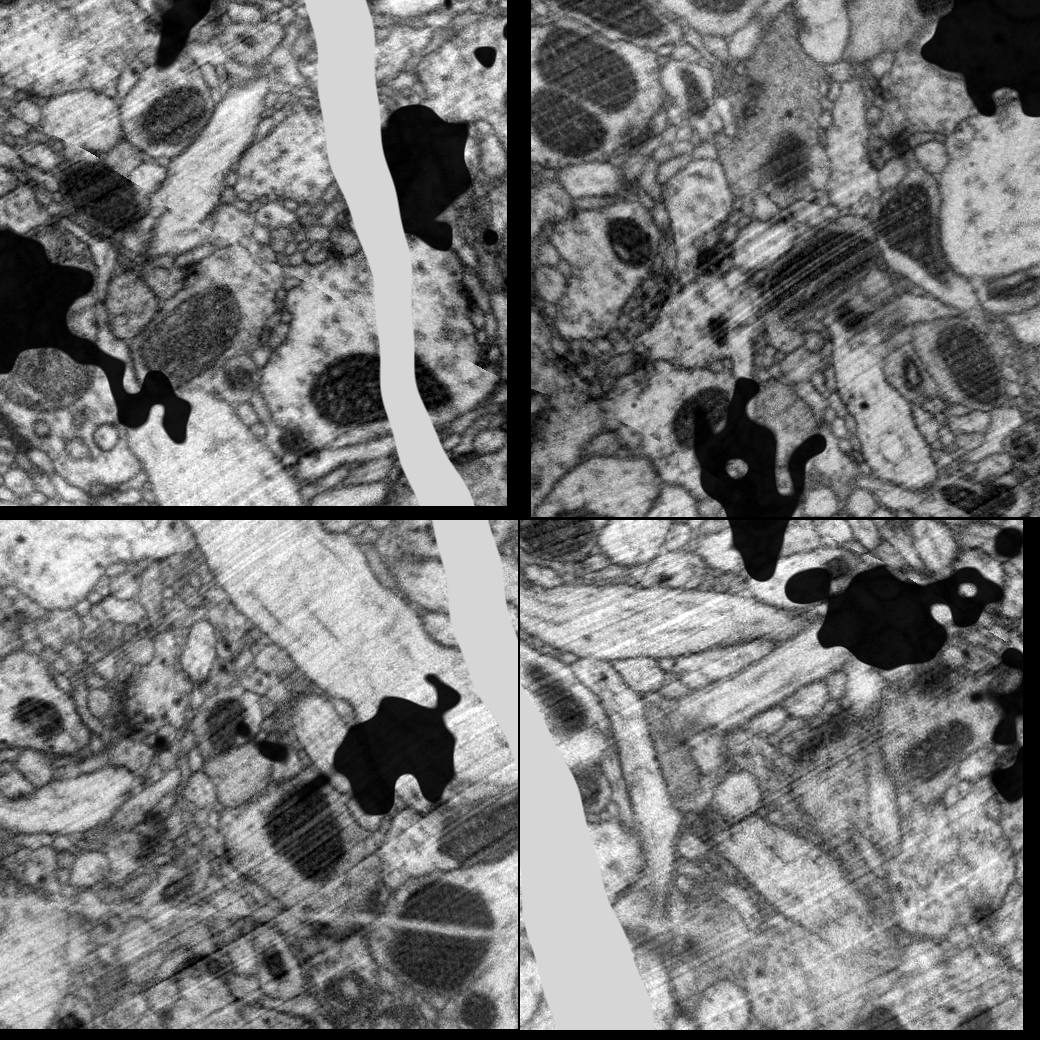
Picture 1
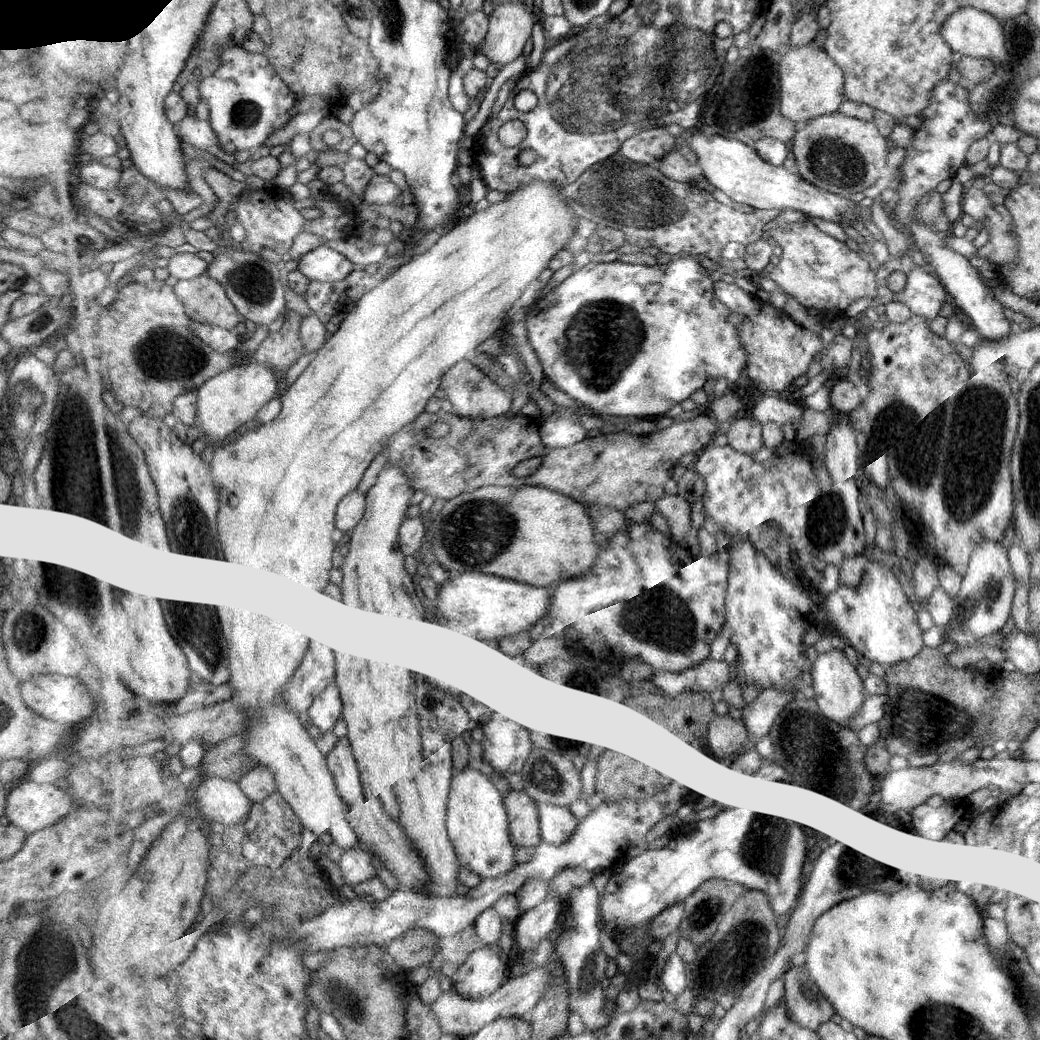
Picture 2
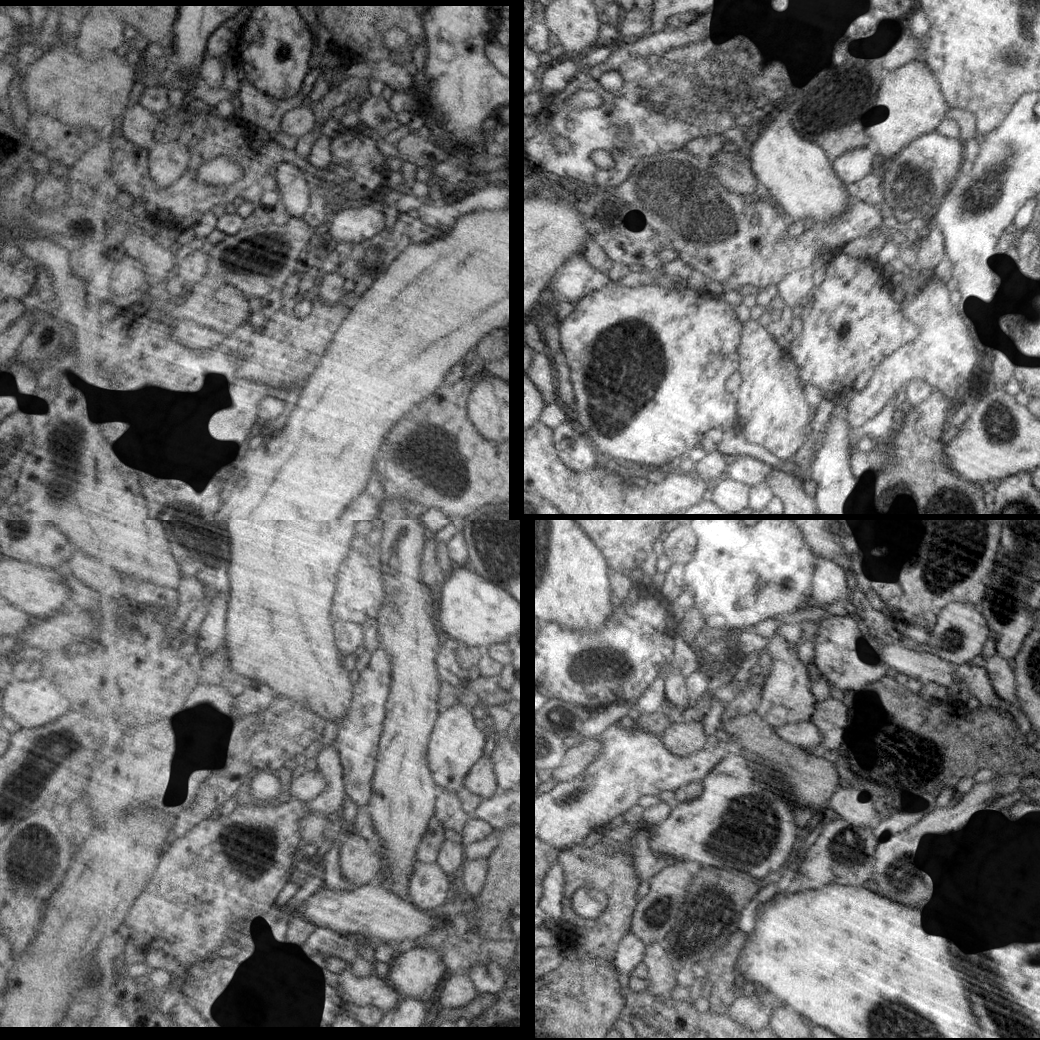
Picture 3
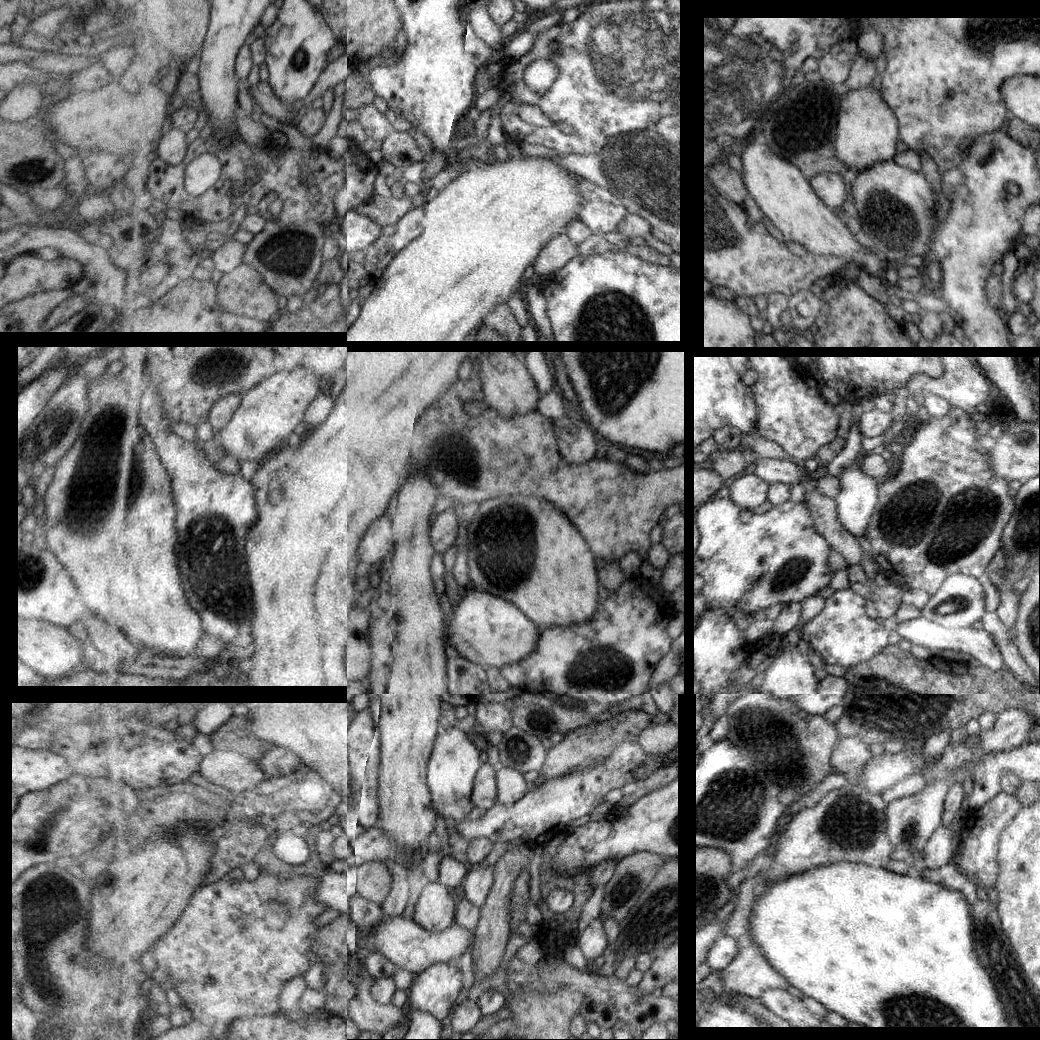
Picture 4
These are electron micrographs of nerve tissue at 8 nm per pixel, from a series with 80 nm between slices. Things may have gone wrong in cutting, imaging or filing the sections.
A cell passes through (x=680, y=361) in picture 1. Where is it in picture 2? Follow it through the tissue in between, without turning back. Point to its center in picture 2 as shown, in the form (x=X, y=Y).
(x=767, y=618)

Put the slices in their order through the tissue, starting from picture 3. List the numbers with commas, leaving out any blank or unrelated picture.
3, 4, 2, 1

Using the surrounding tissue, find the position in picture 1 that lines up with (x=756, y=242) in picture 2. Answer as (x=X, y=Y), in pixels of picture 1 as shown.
(x=255, y=216)

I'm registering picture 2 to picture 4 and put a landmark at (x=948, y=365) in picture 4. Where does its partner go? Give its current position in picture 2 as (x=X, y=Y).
(x=907, y=278)

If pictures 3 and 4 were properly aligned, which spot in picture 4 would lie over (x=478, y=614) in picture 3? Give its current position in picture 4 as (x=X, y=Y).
(x=479, y=633)

